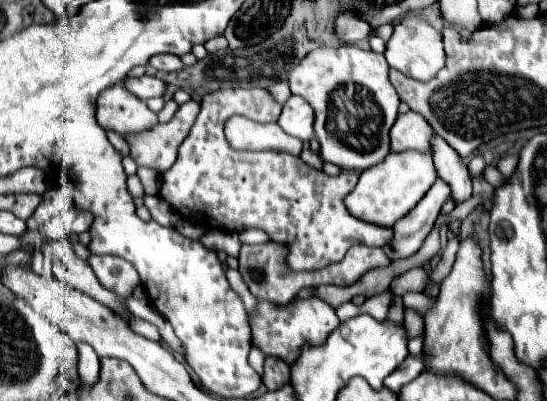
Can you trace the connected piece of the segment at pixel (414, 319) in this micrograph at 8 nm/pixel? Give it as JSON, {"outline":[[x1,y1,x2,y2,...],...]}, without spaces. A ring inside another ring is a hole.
{"outline":[[404,308,404,320,406,320,406,332,410,338,420,336,424,332,424,318,418,310]]}

